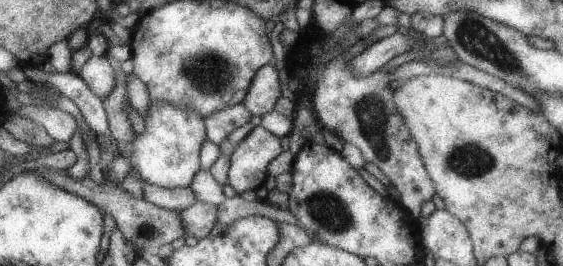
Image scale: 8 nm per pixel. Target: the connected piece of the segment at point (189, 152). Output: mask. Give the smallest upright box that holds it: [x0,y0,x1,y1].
[127,102,205,189]

